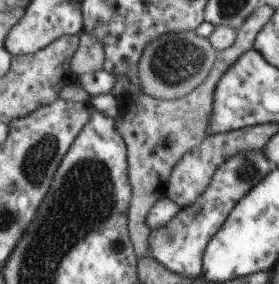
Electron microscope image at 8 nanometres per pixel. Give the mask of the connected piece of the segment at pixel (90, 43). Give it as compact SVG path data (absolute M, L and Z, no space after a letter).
M83 32L77 36L79 37L78 51L72 57L72 74L76 81L84 73L100 71L104 57L104 51L98 39L88 37Z

